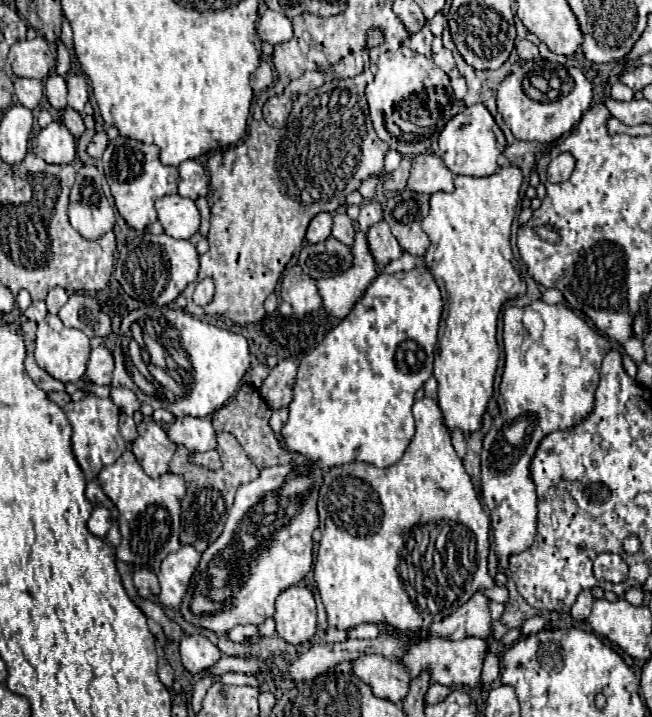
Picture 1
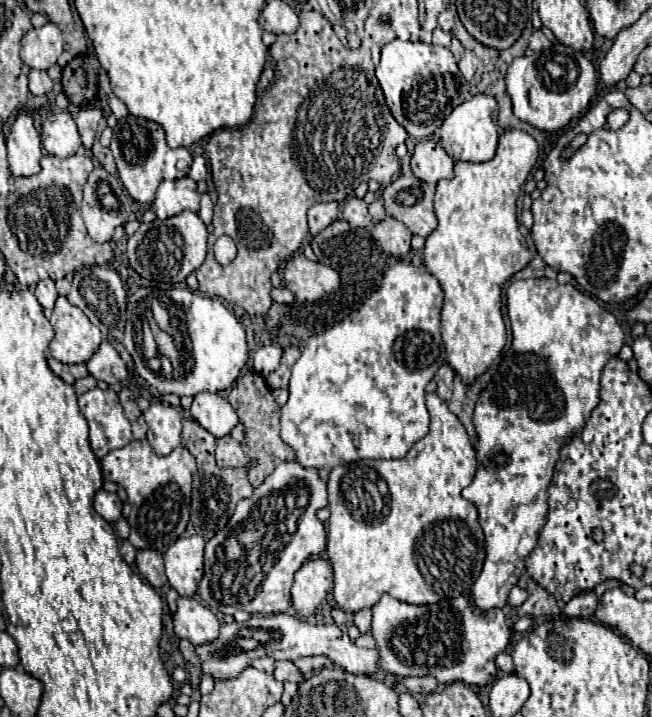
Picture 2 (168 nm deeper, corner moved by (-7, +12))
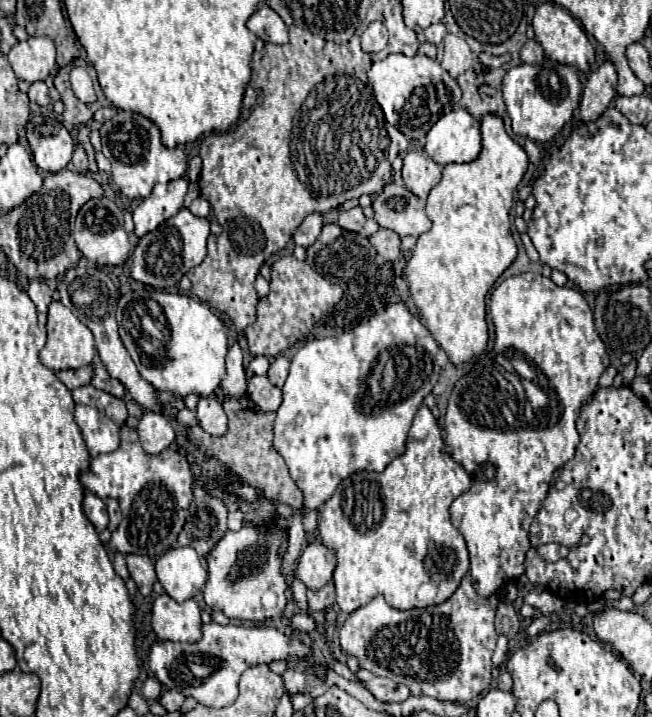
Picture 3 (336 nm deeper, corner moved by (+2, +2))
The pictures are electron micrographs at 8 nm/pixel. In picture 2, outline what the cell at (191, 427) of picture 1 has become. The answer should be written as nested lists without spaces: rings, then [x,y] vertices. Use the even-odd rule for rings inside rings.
[[[209,392],[197,394],[193,398],[189,412],[193,420],[199,426],[203,426],[207,432],[211,432],[215,438],[227,436],[233,430],[233,426],[237,424],[235,410],[219,394],[209,394]]]

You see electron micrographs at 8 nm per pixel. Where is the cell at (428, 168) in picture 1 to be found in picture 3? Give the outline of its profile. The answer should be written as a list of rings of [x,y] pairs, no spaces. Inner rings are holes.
[[[408,152],[404,158],[402,180],[406,188],[418,198],[426,198],[430,190],[440,182],[442,168],[424,152]]]

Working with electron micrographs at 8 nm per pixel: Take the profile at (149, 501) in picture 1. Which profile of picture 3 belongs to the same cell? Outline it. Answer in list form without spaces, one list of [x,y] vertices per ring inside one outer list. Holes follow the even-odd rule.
[[[126,424],[120,426],[118,450],[92,458],[88,472],[80,474],[80,482],[86,490],[100,498],[116,498],[120,502],[122,522],[112,532],[110,548],[120,554],[146,554],[152,562],[174,546],[186,522],[192,502],[192,480],[188,460],[176,448],[166,448],[156,456],[146,454],[136,430]]]

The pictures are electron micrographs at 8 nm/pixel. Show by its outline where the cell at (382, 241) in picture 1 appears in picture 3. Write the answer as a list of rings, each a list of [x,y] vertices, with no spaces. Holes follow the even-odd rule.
[[[380,228],[376,234],[370,236],[372,246],[376,248],[376,252],[386,260],[386,262],[398,262],[402,258],[402,250],[400,250],[400,236],[392,230]]]

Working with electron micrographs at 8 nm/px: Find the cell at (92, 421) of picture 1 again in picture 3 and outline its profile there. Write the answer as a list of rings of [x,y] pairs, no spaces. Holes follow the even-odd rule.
[[[78,404],[74,412],[74,420],[84,434],[84,442],[92,458],[104,452],[114,452],[120,446],[118,426],[96,408]]]

